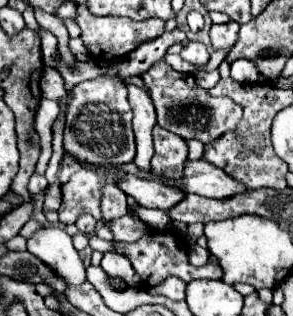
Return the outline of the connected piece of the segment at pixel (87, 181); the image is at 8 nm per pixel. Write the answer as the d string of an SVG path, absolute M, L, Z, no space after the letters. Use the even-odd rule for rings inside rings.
M78 170L64 186L64 202L58 210L62 224L74 224L80 214L92 214L96 220L102 220L100 212L100 190L102 184L114 184L112 176L98 174L92 170Z

